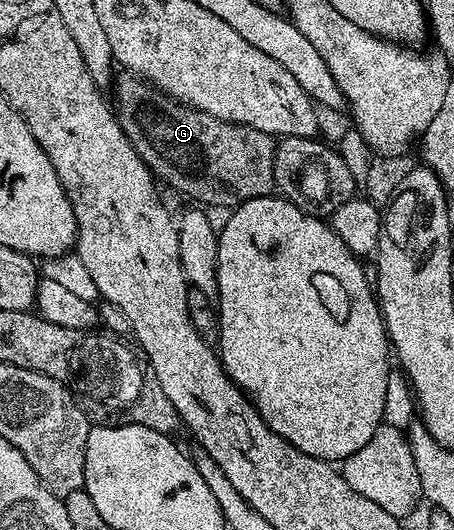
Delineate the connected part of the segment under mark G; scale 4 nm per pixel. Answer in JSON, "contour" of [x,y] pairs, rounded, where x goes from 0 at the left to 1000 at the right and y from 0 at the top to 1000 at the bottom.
{"contour":[[[271,140],[249,158],[249,209],[262,223],[267,245],[284,260],[293,283],[352,342],[359,340],[377,355],[423,370],[423,379],[441,387],[476,385],[482,392],[515,394],[518,387],[542,377],[595,370],[608,360],[606,311],[608,258],[584,253],[575,245],[557,245],[548,238],[531,238],[513,230],[496,230],[487,223],[469,223],[469,215],[452,215],[432,204],[416,204],[392,189],[330,164],[304,143]]]}

